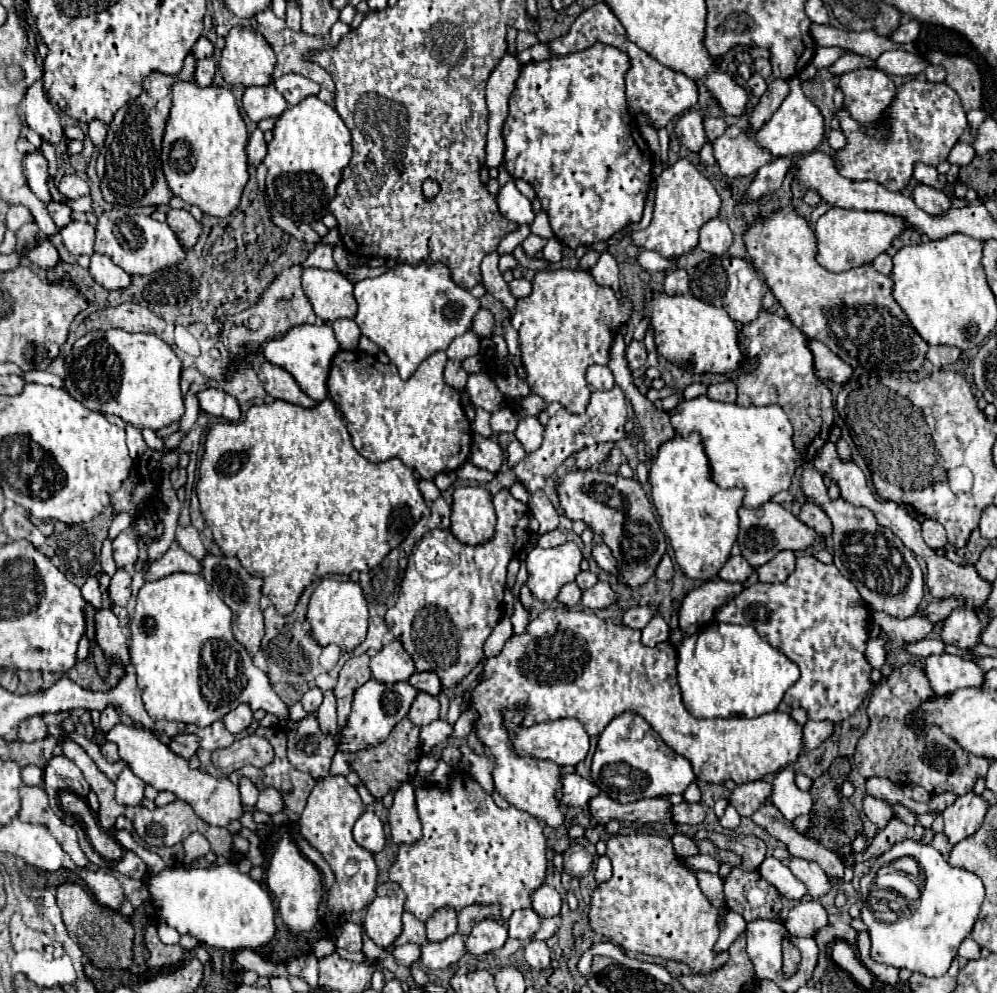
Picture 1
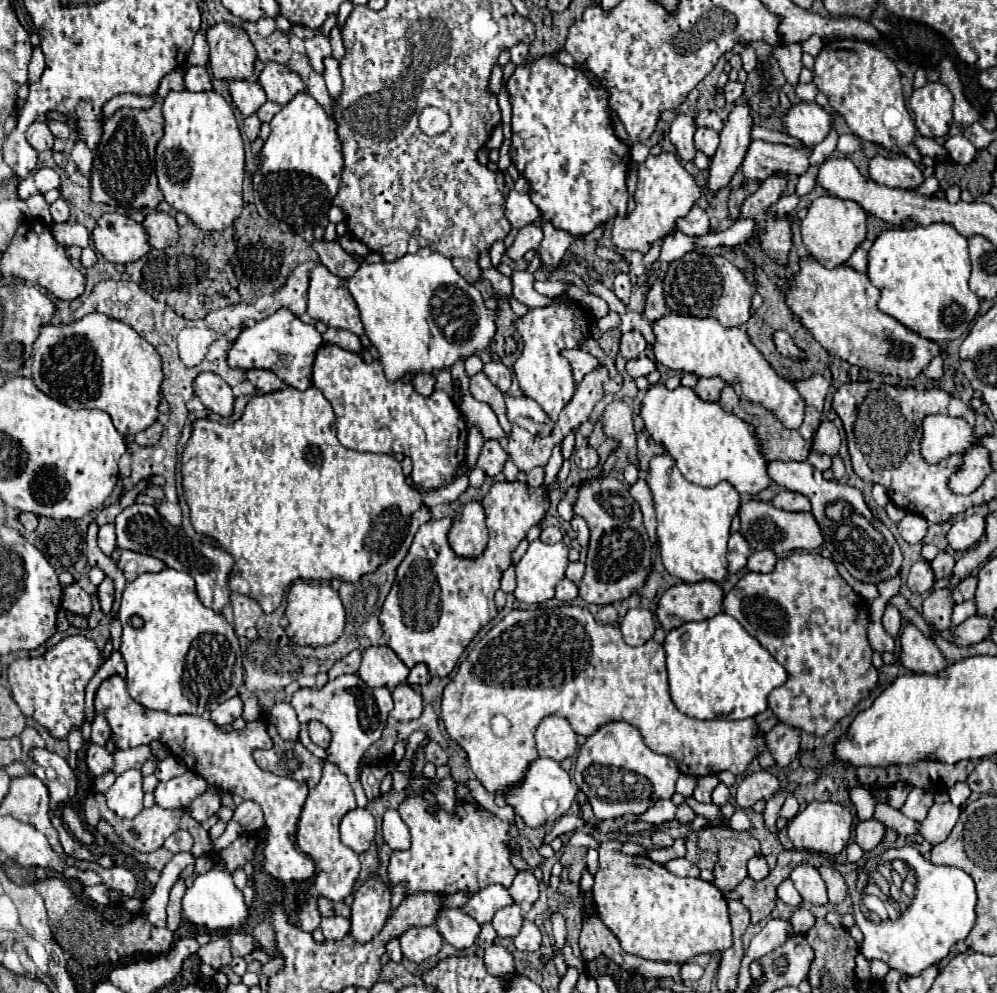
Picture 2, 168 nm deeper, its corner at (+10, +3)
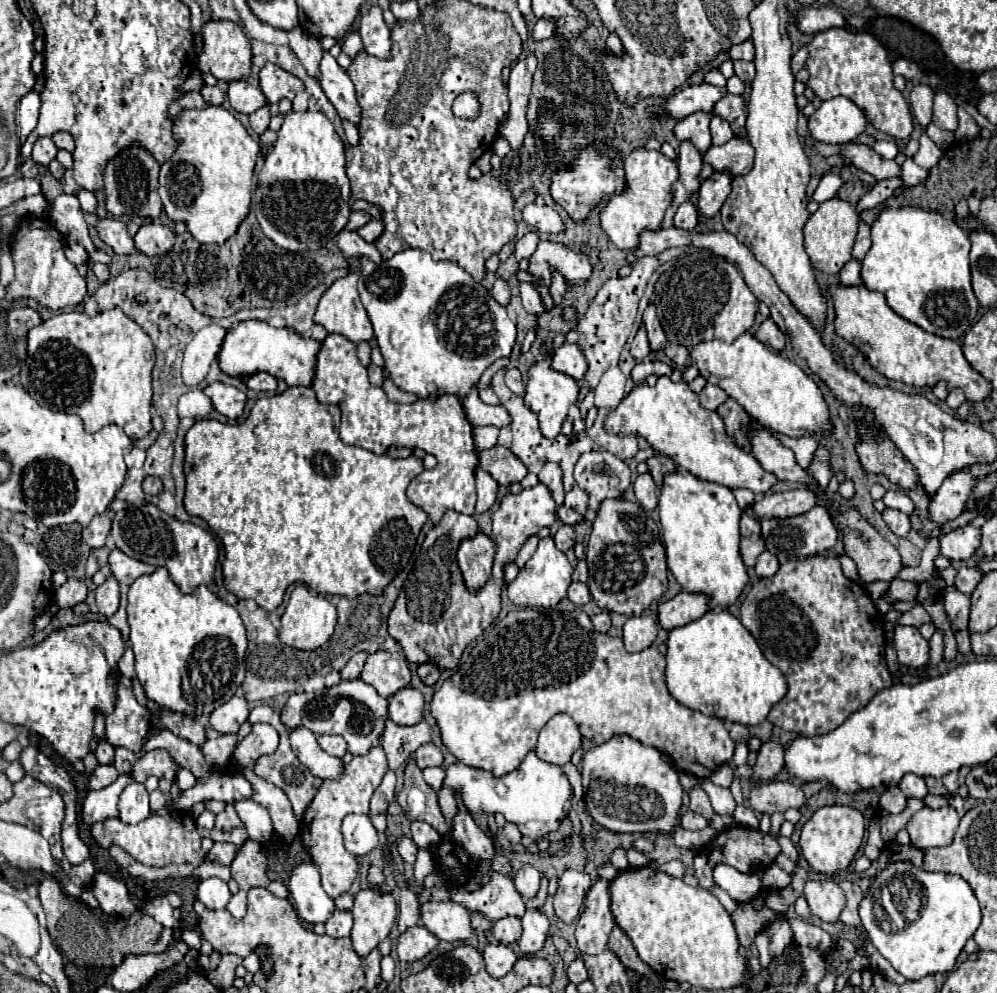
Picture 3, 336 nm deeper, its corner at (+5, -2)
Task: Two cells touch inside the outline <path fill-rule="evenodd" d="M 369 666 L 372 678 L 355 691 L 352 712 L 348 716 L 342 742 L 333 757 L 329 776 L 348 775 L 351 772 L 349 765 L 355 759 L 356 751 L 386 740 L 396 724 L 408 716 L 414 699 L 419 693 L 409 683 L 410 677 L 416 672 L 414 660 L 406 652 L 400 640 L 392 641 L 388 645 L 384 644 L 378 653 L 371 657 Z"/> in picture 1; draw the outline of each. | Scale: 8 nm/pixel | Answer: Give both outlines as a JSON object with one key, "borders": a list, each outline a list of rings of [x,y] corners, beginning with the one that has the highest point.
{"borders":[[[[400,640],[384,644],[378,653],[371,657],[369,666],[372,678],[380,683],[409,682],[410,677],[416,672],[414,660],[406,652]]],[[[371,678],[364,685],[358,687],[354,694],[352,712],[348,716],[347,727],[343,731],[342,742],[338,745],[330,766],[329,776],[348,775],[351,772],[349,765],[355,759],[356,751],[386,740],[396,724],[408,716],[418,693],[419,691],[406,681],[380,683]]]]}

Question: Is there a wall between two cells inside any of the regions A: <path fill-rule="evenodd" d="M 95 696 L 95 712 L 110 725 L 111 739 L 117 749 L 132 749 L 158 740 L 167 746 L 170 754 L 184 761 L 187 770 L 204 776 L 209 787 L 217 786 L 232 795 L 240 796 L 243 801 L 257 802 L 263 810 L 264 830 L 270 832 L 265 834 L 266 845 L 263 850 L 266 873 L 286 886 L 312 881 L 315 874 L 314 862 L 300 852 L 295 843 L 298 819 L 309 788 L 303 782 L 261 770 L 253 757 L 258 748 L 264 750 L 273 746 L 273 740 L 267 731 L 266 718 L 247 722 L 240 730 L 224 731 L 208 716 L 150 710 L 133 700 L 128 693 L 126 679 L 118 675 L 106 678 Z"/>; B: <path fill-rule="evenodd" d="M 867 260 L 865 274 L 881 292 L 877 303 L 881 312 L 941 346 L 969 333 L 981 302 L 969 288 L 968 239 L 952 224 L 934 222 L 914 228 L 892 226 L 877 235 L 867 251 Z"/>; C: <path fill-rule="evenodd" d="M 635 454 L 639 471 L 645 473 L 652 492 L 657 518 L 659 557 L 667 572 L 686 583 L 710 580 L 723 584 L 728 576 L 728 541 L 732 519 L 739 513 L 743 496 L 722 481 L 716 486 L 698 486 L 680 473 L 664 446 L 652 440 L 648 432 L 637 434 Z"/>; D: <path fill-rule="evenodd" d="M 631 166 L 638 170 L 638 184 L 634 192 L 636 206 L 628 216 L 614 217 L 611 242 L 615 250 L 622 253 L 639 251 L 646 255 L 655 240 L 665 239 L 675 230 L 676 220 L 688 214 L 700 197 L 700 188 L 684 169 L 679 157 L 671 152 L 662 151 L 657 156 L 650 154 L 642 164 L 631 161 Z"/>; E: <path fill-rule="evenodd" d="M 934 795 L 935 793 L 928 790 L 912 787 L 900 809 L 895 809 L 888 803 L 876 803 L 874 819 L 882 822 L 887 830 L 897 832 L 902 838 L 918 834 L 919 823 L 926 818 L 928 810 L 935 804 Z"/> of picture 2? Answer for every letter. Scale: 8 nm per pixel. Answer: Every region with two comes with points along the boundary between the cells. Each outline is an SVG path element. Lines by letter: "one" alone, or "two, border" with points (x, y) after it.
A: one
B: one
C: two, border (665, 453), (656, 455), (649, 462), (645, 473)
D: one
E: two, border (898, 811), (909, 817), (919, 822)

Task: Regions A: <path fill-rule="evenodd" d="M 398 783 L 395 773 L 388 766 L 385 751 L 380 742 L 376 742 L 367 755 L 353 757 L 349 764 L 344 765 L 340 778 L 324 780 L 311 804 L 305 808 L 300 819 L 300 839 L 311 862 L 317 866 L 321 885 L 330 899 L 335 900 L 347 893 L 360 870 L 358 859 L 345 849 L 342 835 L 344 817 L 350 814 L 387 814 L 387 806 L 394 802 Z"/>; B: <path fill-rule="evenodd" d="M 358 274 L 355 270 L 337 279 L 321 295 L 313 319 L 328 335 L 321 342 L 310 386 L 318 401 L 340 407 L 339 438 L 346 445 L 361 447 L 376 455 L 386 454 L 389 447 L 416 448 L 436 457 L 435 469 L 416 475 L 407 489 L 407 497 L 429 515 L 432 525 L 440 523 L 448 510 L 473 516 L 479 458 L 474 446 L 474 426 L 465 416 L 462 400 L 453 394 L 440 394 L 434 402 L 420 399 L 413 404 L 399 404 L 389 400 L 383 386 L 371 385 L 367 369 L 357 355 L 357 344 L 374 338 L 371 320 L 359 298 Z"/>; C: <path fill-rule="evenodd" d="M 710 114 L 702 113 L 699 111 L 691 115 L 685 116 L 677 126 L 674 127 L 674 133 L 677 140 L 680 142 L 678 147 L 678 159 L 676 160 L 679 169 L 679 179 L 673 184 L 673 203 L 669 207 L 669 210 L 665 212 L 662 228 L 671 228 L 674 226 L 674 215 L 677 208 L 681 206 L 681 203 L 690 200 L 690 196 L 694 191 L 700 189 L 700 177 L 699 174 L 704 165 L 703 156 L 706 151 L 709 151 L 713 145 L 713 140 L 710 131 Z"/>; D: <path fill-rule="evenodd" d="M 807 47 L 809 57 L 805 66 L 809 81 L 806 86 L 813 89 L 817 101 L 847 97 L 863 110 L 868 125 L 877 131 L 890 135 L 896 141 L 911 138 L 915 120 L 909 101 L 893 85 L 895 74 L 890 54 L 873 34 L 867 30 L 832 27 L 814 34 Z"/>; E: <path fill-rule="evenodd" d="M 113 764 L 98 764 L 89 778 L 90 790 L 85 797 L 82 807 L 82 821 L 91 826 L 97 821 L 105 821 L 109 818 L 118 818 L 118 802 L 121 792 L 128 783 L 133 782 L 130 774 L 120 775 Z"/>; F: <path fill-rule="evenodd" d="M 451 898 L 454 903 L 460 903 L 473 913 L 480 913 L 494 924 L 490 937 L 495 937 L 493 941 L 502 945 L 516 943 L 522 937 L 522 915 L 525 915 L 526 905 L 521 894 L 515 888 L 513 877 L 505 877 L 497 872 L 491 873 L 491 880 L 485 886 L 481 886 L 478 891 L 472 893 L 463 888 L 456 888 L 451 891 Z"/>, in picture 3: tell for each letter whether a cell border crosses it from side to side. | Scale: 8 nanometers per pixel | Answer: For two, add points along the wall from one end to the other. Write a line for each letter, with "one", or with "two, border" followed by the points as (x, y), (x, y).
A: two, border (389, 769), (384, 773), (372, 793), (369, 801), (369, 813)
B: two, border (328, 334), (342, 334), (356, 344)
C: two, border (680, 142), (683, 139), (687, 139), (701, 154)
D: one
E: two, border (119, 774), (115, 780), (106, 786), (90, 790)
F: two, border (520, 918), (513, 915), (503, 916), (493, 923)

